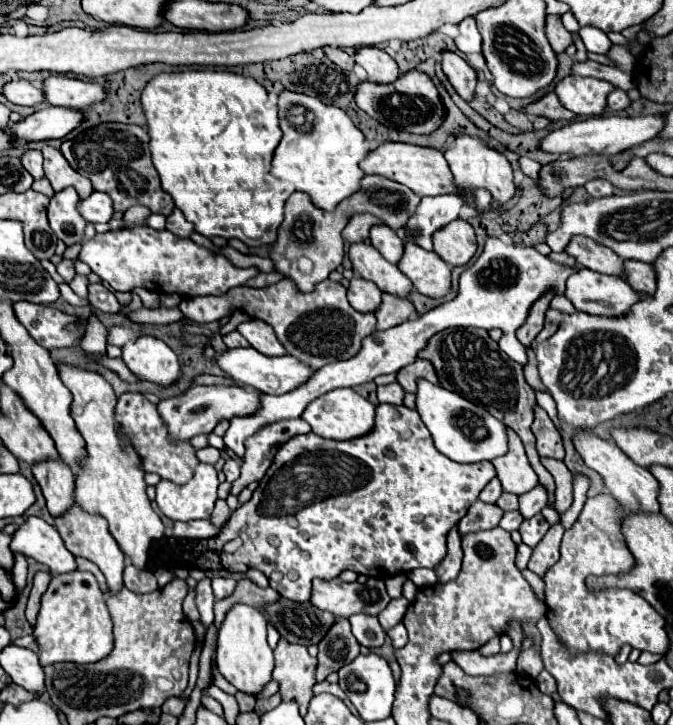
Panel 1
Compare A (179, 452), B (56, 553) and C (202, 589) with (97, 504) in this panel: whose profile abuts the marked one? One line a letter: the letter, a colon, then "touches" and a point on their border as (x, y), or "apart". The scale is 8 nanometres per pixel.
A: touches (115, 418)
B: apart
C: apart

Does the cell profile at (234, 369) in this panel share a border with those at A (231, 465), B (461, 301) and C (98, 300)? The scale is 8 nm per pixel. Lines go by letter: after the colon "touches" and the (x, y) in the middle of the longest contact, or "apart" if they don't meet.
A: apart
B: touches (290, 390)
C: apart

